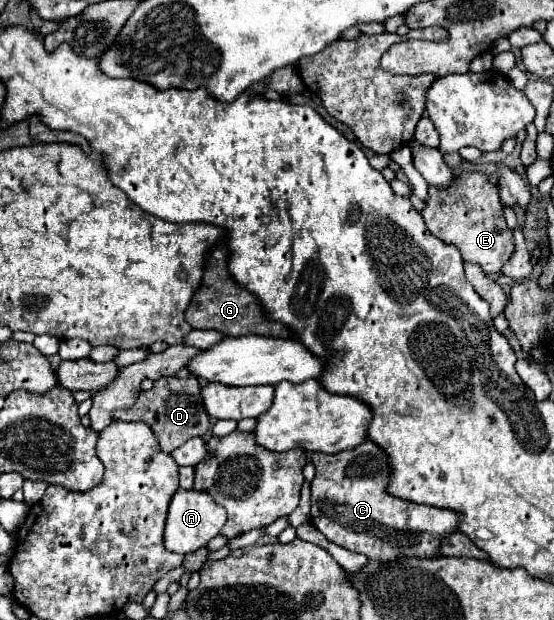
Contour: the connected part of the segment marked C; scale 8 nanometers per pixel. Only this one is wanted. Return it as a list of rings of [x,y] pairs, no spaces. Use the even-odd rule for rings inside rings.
[[[365,441],[351,451],[335,455],[313,453],[311,461],[317,469],[311,481],[311,521],[313,525],[327,521],[327,531],[321,531],[327,541],[381,563],[401,557],[443,557],[439,545],[443,537],[455,533],[461,515],[389,495],[389,457],[377,443]]]

